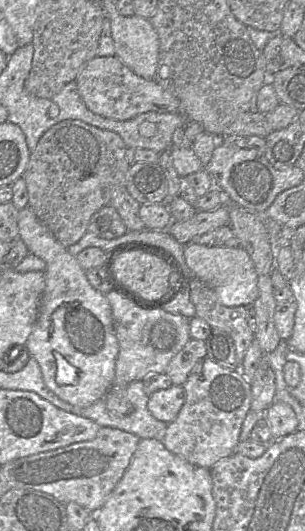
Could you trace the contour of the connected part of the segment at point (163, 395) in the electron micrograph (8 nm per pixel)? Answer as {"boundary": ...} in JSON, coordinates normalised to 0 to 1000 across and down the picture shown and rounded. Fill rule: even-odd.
{"boundary":[[[564,725],[557,731],[505,738],[482,761],[489,776],[521,793],[567,795],[610,753],[600,727]]]}

